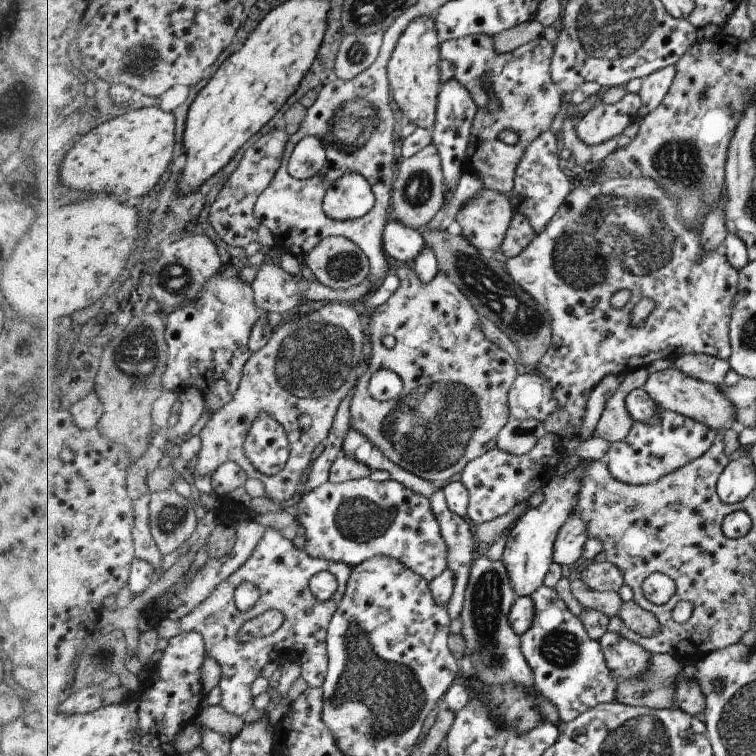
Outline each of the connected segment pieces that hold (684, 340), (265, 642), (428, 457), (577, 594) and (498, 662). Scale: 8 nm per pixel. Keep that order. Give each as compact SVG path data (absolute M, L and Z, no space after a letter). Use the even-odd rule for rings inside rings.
M619 175L615 179L605 182L597 181L590 186L579 186L574 189L568 196L559 213L549 222L549 225L536 236L534 242L517 257L508 259L505 266L512 276L513 280L523 287L532 298L539 302L552 315L552 349L541 360L537 367L543 377L550 383L553 388L555 397L559 400L559 409L544 421L548 433L555 435L561 434L565 429L572 428L575 435L580 434L580 427L584 422L586 407L590 400L593 390L610 375L625 375L641 368L648 367L653 361L660 356L670 356L672 361L681 357L686 352L688 354L705 354L719 359L731 359L732 343L730 340L730 323L732 322L733 300L738 292L738 283L740 282L740 270L737 269L726 254L721 249L709 251L702 243L702 228L692 229L688 224L682 221L682 214L678 207L678 200L672 197L663 186L655 179L640 177L639 179ZM627 289L631 292L630 301L623 308L615 308L611 304L613 296L619 290ZM650 299L655 302L656 308L652 316L641 327L631 325L630 313L641 300Z
M267 527L267 532L261 538L252 557L227 581L217 586L203 604L181 620L165 617L155 627L160 636L166 640L189 631L199 631L205 636L207 654L217 661L222 671L219 684L223 690L223 700L220 706L229 713L243 718L254 707L251 684L255 682L255 678L259 678L264 666L270 662L280 664L289 660L299 662L302 667L302 678L308 687L321 689L324 686L330 664L328 629L333 616L340 608L353 572L354 568L350 565L312 558L305 548L298 550L293 546L293 542L287 540L277 529ZM322 571L331 572L339 584L333 599L325 603L318 602L310 590L311 578ZM243 582L253 582L261 590L259 602L249 612L241 612L235 602L235 591ZM270 610L279 610L285 616L283 626L275 634L255 638L246 643L237 638L241 626L247 620Z
M395 264L395 274L400 280L400 286L396 290L395 294L380 305L367 322L366 330L369 330L371 336L371 343L373 346L373 357L370 359L369 368L365 374L363 374L363 380L358 384L358 390L352 401L351 413L352 413L352 429L360 431L365 434L367 438L371 439L389 459L392 459L398 466L401 466L405 471L414 473L416 476L422 477L427 481L433 481L435 484L440 482L447 482L451 476L455 474L463 473L463 470L474 460L489 453L489 450L498 448L498 437L501 430L509 423L510 420L510 407L508 404L508 395L512 390L513 384L516 379L522 373L521 367L512 358L511 354L500 348L495 342L492 342L484 332L482 327L482 320L477 313L476 307L469 301L467 295L457 287L448 277L444 271L438 273L438 276L428 284L424 284L418 278L417 272L414 270L413 265ZM392 335L397 341L396 345L389 350L382 346L381 339L384 336ZM382 369L388 369L396 371L401 379L404 381L404 390L401 392L401 396L396 400L389 400L386 402L380 402L371 397L368 390L368 384L372 377Z
M582 579L573 581L570 589L572 597L583 608L600 611L611 618L617 617L624 604L622 597L618 593L614 591L595 591L588 587Z
M480 556L475 560L472 564L472 573L466 590L466 600L460 617L462 622L461 635L466 642L465 668L487 687L514 685L525 689L536 688L536 677L522 652L522 636L512 628L510 622L510 613L516 600L517 596L505 564L500 559L491 562L487 556Z

